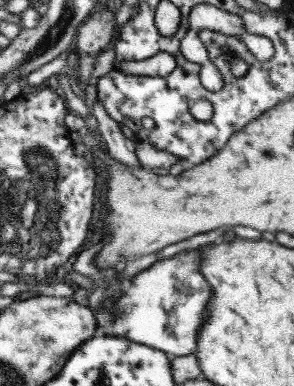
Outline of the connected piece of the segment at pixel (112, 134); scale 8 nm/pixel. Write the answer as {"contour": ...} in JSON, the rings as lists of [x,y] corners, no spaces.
{"contour":[[[97,97],[93,100],[91,110],[93,110],[93,118],[97,122],[97,132],[105,144],[105,150],[111,155],[111,159],[115,159],[123,165],[129,165],[129,167],[140,166],[139,160],[135,156],[135,142],[123,136],[119,131],[120,124],[107,115]]]}

